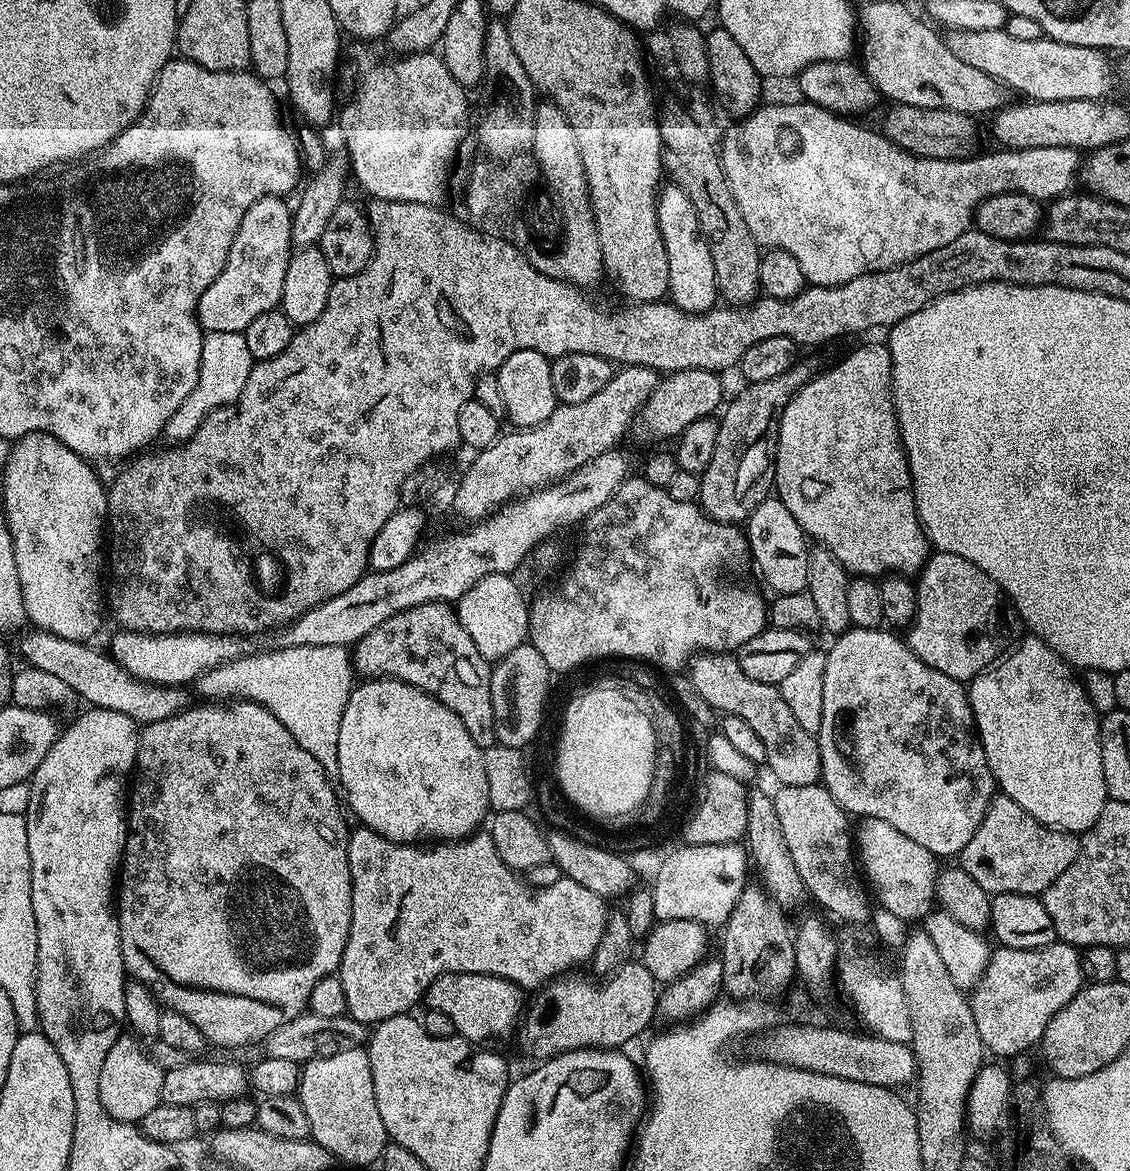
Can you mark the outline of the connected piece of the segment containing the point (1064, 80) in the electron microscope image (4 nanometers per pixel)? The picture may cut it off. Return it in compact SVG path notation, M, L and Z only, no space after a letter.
M1003 28L977 32L953 31L947 42L954 55L962 58L982 74L990 74L1005 89L1021 92L1021 97L1034 100L1100 100L1112 88L1112 64L1098 48L1070 46L1057 40L1041 38L1026 42L1010 38Z

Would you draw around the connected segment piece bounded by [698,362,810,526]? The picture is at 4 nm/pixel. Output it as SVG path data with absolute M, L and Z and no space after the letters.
M803 362L792 365L786 374L778 374L778 378L766 378L766 382L754 382L744 386L744 389L727 401L723 409L724 417L719 417L718 442L714 442L714 455L710 457L710 466L699 473L700 494L698 503L707 512L709 518L719 524L736 526L747 521L748 516L762 501L769 499L770 489L774 484L774 469L776 466L776 439L780 433L780 419L786 406L794 398L796 391L808 383L810 371Z

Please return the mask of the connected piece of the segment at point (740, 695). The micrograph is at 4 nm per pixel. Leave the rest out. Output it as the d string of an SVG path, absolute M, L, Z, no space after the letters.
M701 651L692 660L690 679L696 693L703 698L717 713L725 717L742 718L762 738L766 746L766 764L772 767L776 775L776 784L780 786L810 786L821 779L820 742L813 733L798 726L790 706L782 698L779 687L766 682L754 682L746 670L742 670L735 655L723 656L720 652Z

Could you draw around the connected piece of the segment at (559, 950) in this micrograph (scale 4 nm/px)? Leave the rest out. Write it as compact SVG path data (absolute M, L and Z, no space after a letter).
M363 826L357 827L348 837L348 861L350 862L350 882L352 883L352 909L350 910L350 930L346 938L346 948L342 950L338 975L342 982L342 994L346 996L347 1015L363 1026L375 1026L395 1016L402 1016L413 1011L416 1003L425 999L428 988L439 976L447 972L469 972L470 974L486 974L509 980L522 990L536 990L545 982L569 971L571 964L591 961L595 947L602 937L609 909L605 897L594 894L594 890L586 890L586 886L578 886L578 882L561 878L554 886L545 888L533 887L527 879L521 878L502 858L498 858L498 850L494 846L491 835L487 831L477 830L469 836L447 842L413 842L396 844L379 836L374 830Z

